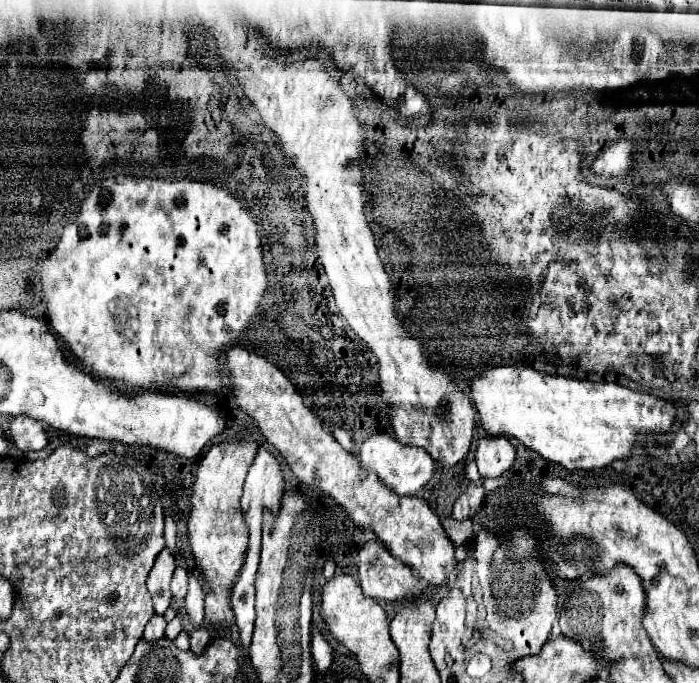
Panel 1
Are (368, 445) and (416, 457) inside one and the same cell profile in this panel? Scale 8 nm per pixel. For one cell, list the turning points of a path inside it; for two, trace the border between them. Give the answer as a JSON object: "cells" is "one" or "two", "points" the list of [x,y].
{"cells":"one","points":[[385,450],[414,465]]}

